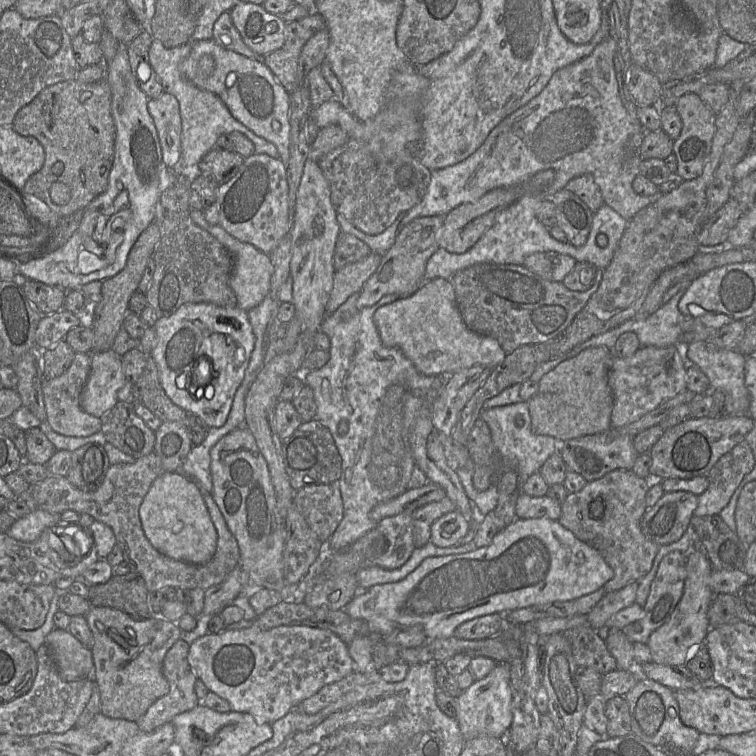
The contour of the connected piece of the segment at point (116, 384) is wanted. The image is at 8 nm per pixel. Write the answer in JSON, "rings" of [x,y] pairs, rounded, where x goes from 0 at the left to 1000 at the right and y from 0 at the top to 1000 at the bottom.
{"rings":[[[147,462],[120,466],[119,493],[106,522],[106,537],[134,553],[156,532],[155,520],[167,507],[160,471]]]}

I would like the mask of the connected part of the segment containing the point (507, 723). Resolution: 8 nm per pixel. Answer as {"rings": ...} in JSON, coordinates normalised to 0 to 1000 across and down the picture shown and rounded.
{"rings":[[[657,877],[639,898],[630,899],[604,922],[603,952],[616,980],[632,974],[669,975],[677,956],[679,914],[671,877]]]}

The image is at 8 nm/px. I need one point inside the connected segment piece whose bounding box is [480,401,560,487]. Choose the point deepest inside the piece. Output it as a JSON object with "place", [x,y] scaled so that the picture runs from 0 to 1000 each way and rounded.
{"place":[696,598]}

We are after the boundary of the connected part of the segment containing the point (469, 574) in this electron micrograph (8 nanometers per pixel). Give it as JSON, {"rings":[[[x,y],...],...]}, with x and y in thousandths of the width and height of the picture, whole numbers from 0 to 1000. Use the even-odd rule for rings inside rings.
{"rings":[[[725,684],[681,687],[661,701],[646,722],[614,733],[566,737],[533,767],[492,775],[480,786],[470,788],[454,807],[464,817],[484,823],[491,837],[500,837],[505,843],[524,832],[556,827],[565,847],[594,844],[606,828],[619,820],[758,794],[796,778],[811,762],[812,755],[796,734],[766,714],[738,688]]]}

